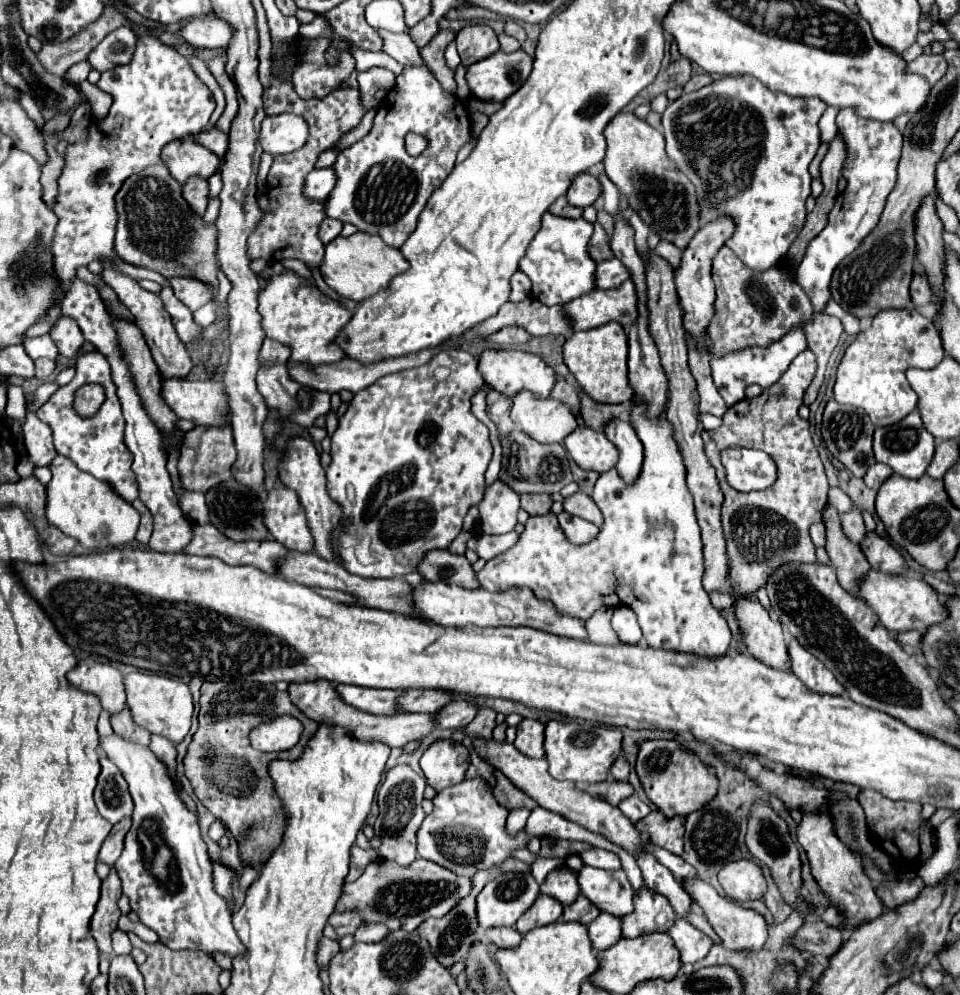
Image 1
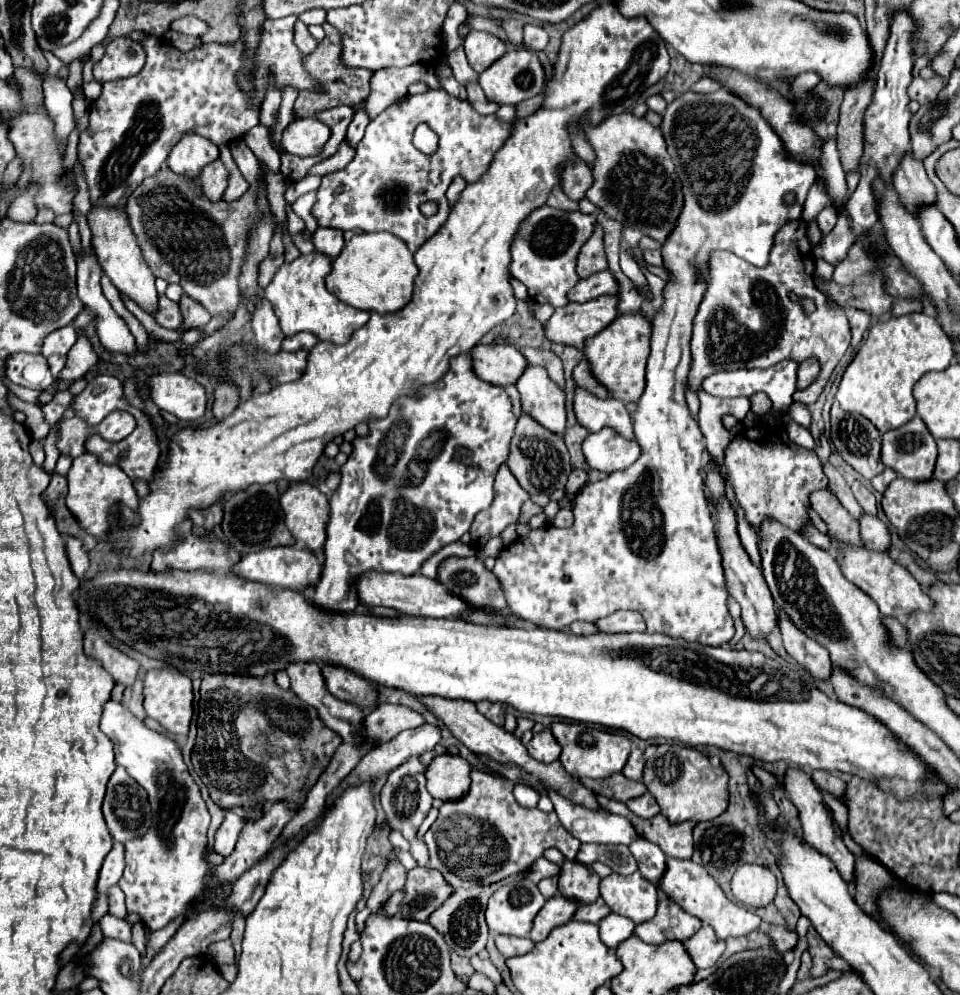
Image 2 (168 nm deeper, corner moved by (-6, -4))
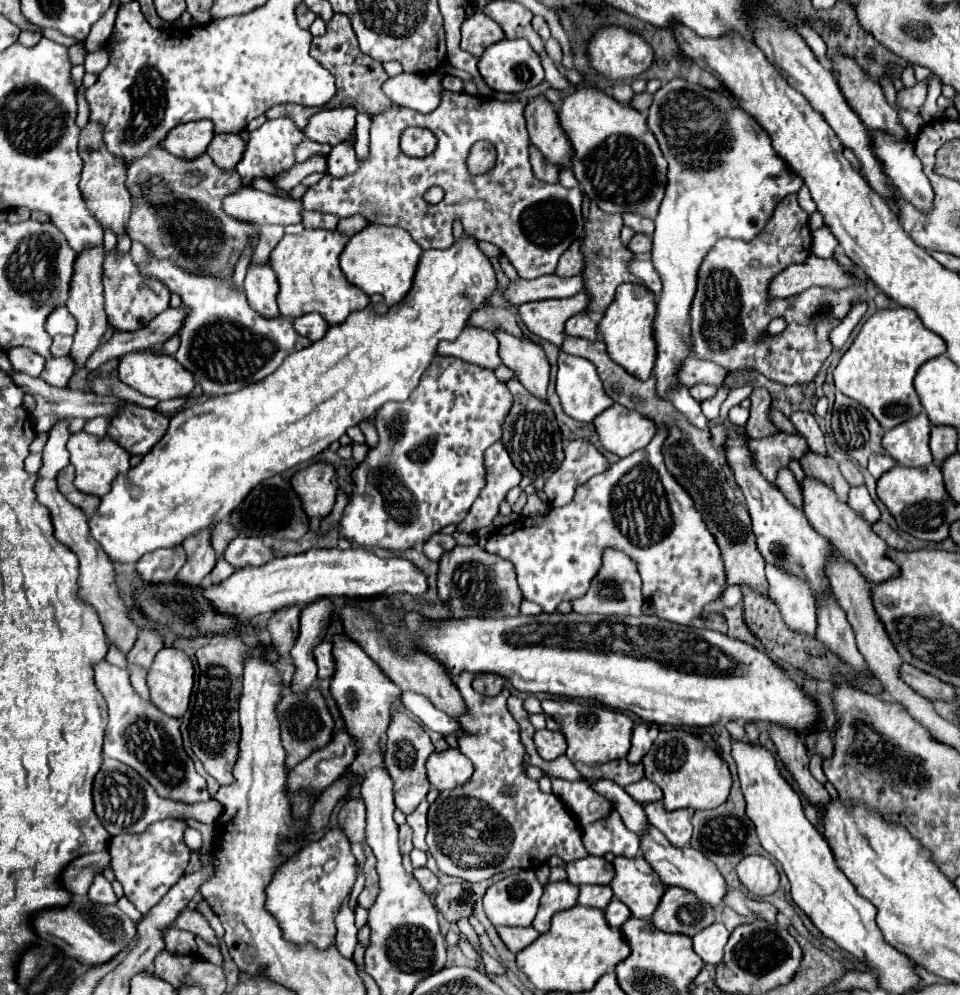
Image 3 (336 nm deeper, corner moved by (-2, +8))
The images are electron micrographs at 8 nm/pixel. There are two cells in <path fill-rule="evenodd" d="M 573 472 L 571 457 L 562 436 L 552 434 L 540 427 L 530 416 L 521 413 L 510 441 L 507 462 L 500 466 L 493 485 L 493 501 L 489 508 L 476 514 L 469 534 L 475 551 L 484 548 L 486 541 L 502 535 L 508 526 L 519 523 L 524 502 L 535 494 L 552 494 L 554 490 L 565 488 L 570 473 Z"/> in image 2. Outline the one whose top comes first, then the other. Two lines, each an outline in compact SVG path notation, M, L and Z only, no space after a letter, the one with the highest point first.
M521 413L510 441L509 456L505 462L516 481L528 492L535 494L552 494L554 490L565 488L570 473L573 472L571 457L562 436L552 434L546 428L540 427L530 416Z
M502 464L496 473L492 504L476 514L471 524L472 548L479 551L490 538L502 535L505 528L519 523L521 509L528 499L528 492L520 487L507 464Z

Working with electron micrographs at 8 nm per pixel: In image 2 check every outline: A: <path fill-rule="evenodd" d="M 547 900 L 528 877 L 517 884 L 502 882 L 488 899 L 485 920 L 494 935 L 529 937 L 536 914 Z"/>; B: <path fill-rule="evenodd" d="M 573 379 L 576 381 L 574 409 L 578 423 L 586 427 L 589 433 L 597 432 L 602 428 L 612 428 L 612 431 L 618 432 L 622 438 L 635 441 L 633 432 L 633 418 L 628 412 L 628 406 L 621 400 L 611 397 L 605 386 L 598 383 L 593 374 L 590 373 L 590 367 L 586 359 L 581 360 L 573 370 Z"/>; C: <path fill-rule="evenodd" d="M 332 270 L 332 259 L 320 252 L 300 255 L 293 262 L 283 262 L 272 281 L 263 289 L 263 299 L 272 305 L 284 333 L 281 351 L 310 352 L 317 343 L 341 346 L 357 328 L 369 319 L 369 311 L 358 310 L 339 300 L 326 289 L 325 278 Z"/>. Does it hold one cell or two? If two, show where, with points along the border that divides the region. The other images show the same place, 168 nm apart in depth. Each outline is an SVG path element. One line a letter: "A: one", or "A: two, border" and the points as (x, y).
A: one
B: two, border (576, 387), (581, 387), (598, 398), (610, 397)
C: two, border (285, 337), (305, 330), (318, 342)

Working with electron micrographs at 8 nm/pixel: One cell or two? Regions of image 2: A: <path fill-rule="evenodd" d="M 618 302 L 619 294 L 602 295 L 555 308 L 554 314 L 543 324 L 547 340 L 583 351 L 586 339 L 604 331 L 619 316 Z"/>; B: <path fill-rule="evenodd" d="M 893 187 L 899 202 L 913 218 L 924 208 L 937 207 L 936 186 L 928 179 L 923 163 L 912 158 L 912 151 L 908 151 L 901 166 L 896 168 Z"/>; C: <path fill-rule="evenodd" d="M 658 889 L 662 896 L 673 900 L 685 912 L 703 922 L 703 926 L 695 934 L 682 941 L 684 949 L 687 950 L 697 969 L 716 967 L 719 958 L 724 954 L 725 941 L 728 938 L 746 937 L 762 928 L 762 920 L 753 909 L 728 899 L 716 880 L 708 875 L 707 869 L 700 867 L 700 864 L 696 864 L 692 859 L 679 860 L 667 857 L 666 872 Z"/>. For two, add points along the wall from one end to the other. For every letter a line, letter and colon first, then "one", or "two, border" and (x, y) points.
A: one
B: one
C: two, border (703, 923), (707, 923), (715, 935), (724, 941)

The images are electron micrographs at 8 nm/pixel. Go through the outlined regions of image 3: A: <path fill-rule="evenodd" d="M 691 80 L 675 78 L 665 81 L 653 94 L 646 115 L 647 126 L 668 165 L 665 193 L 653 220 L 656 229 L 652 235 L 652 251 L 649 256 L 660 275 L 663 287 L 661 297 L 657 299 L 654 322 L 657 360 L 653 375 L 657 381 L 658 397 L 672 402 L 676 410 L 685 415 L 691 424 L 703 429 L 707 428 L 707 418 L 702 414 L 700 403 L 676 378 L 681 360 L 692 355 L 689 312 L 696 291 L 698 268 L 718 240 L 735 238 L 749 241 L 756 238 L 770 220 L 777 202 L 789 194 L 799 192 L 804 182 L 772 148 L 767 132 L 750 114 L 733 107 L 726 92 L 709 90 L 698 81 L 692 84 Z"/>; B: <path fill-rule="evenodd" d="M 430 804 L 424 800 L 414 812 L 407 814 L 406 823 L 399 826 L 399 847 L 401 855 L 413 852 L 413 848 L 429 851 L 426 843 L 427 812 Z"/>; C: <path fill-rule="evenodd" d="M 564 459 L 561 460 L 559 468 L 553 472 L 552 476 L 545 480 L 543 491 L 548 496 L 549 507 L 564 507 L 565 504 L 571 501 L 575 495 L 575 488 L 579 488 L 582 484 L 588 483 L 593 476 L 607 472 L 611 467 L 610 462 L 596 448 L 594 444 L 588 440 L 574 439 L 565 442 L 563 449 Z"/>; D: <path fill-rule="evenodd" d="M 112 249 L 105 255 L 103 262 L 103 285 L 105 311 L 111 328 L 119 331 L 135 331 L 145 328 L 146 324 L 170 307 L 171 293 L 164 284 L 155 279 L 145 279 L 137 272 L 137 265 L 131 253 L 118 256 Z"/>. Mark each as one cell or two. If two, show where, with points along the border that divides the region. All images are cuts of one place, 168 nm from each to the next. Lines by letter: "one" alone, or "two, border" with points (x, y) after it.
A: one
B: two, border (406, 823), (411, 828), (412, 843), (415, 846)
C: one
D: one

